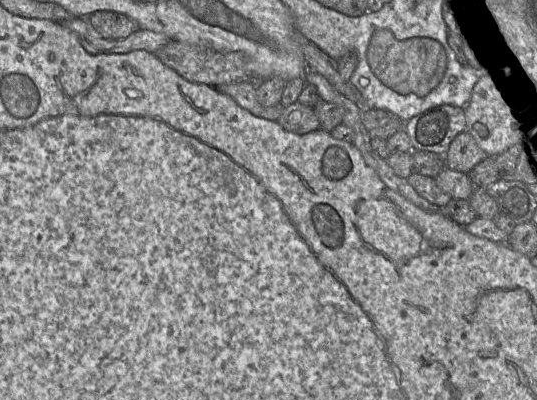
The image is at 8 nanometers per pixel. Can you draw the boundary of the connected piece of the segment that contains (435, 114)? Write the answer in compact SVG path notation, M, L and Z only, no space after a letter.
M439 105L412 117L403 129L412 143L412 151L423 150L445 155L454 138L466 131L466 117L464 107L453 105Z

